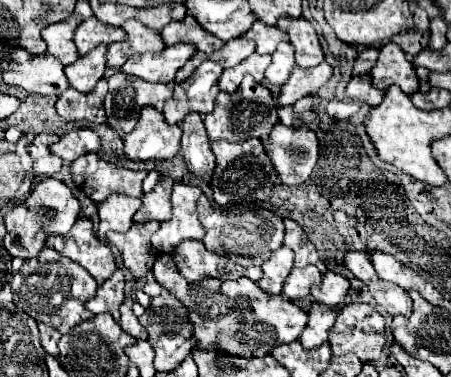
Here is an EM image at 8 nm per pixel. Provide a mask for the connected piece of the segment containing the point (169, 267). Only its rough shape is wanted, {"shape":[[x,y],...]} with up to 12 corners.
{"shape":[[169,254],[155,280],[185,308],[201,350],[261,358],[307,314],[249,278],[189,284]]}

